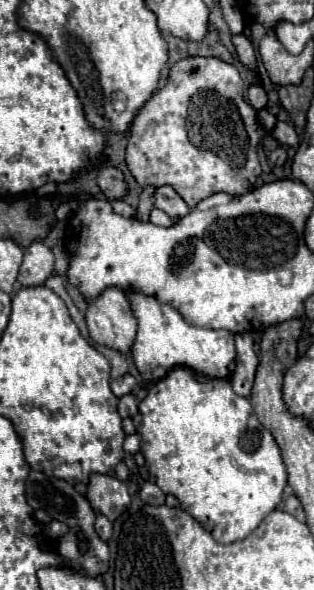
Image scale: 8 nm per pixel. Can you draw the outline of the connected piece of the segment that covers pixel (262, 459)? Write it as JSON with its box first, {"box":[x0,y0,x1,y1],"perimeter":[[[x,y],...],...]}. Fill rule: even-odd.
{"box":[134,367,287,543],"perimeter":[[[176,367],[168,377],[154,383],[134,415],[136,431],[142,435],[142,453],[150,481],[164,493],[172,493],[218,543],[234,543],[248,537],[260,521],[274,511],[287,485],[287,471],[272,433],[258,423],[250,401],[236,395],[228,381],[206,379],[190,369]]]}

